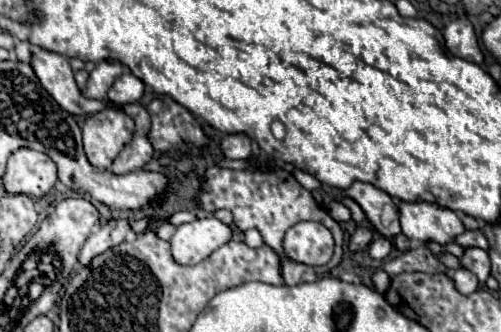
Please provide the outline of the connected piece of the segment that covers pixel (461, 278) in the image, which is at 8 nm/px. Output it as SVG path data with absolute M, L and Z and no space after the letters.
M457 269L453 273L453 281L455 281L457 289L461 289L461 293L465 293L465 295L469 295L469 293L473 293L473 291L479 289L477 277L471 271L467 271L467 269Z

